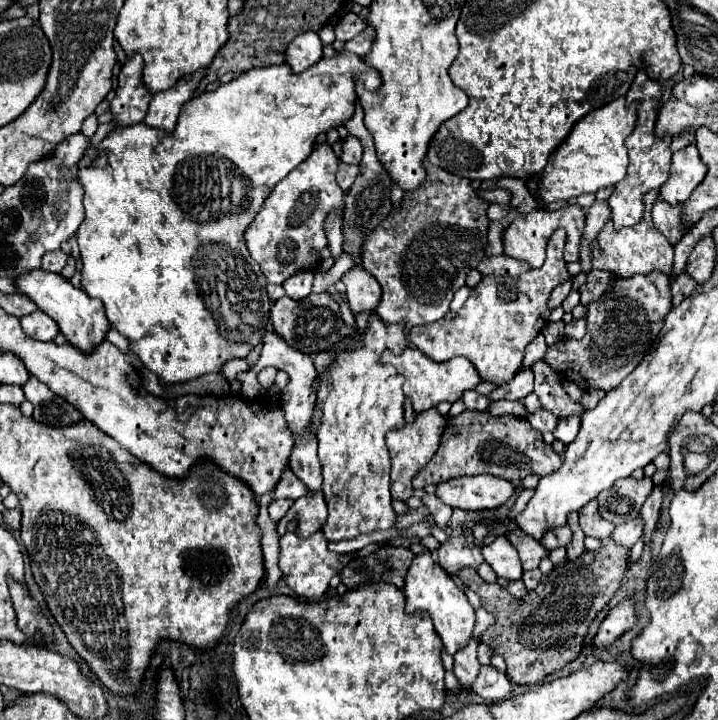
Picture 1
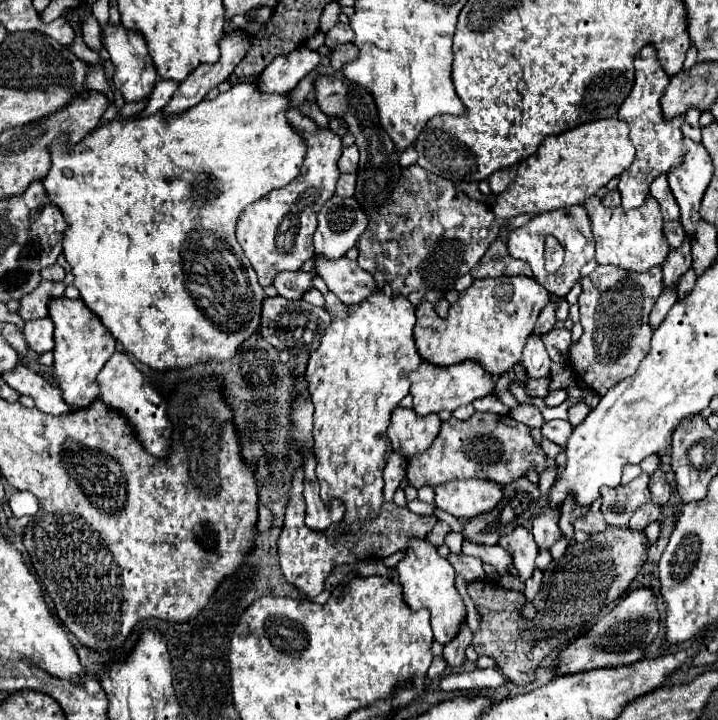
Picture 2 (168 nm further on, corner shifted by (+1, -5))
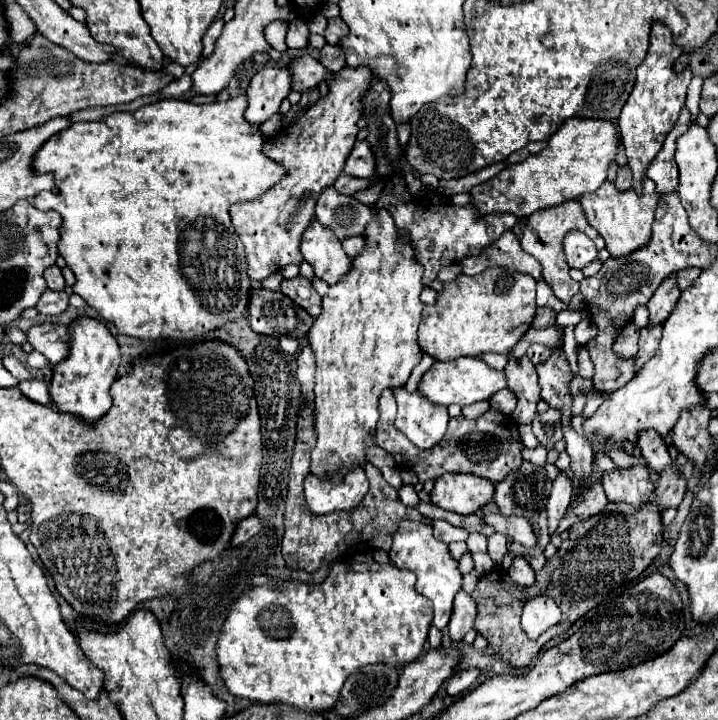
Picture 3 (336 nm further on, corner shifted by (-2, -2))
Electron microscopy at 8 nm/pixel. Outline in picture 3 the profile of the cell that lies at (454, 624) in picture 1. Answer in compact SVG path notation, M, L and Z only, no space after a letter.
M402 522L400 530L394 536L394 544L390 548L390 560L394 566L404 568L404 570L412 570L416 574L416 592L430 598L434 604L434 620L432 624L438 630L444 630L450 622L452 616L452 602L456 592L460 590L460 580L462 574L458 570L458 562L450 556L448 546L440 540L436 540L432 536L432 526L430 524L422 524L422 522Z

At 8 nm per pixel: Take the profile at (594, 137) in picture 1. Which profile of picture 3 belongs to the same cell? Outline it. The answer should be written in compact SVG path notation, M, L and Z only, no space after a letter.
M572 118L564 122L548 140L548 146L526 158L520 164L504 168L492 180L486 180L470 190L472 204L480 214L510 212L520 220L542 208L564 204L568 200L578 200L586 192L594 192L608 174L610 164L616 160L620 148L620 134L610 120L584 120Z

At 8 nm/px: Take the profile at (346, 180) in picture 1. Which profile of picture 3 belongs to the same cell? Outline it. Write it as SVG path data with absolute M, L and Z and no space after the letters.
M340 174L338 180L334 182L334 188L340 194L356 194L360 190L366 190L370 186L368 178L356 178L356 176L348 176L348 174Z

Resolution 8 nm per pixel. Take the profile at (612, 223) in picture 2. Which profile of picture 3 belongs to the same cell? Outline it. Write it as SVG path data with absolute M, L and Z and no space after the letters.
M650 178L644 180L644 194L642 196L636 196L634 190L618 192L614 182L608 182L608 180L596 192L580 196L580 204L584 208L584 214L590 222L590 226L594 226L600 232L600 236L606 242L606 250L614 258L620 258L620 256L626 256L634 250L640 250L650 242L654 210L658 208L658 202L660 202L660 196L656 194L656 186Z

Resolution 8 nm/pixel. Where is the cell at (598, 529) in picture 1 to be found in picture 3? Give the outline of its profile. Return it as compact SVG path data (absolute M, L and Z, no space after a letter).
M602 484L588 486L588 490L584 490L584 494L580 494L580 498L576 498L576 502L572 502L572 506L569 506L564 518L560 521L556 533L561 534L576 522L588 520L588 518L604 512L606 504L608 504L608 498L604 494Z

